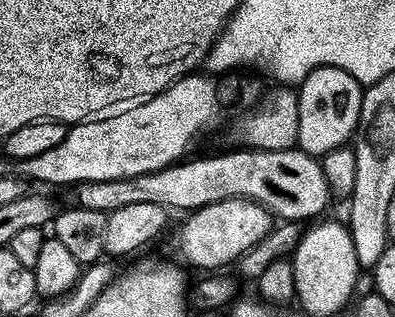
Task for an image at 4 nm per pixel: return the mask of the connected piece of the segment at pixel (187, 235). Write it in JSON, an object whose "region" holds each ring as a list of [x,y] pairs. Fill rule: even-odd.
{"region":[[[228,198],[226,201],[213,202],[210,205],[192,210],[181,225],[181,234],[177,237],[177,253],[193,269],[203,271],[221,271],[224,265],[232,266],[238,257],[243,256],[255,243],[259,243],[273,228],[275,221],[263,206],[247,198]]]}

